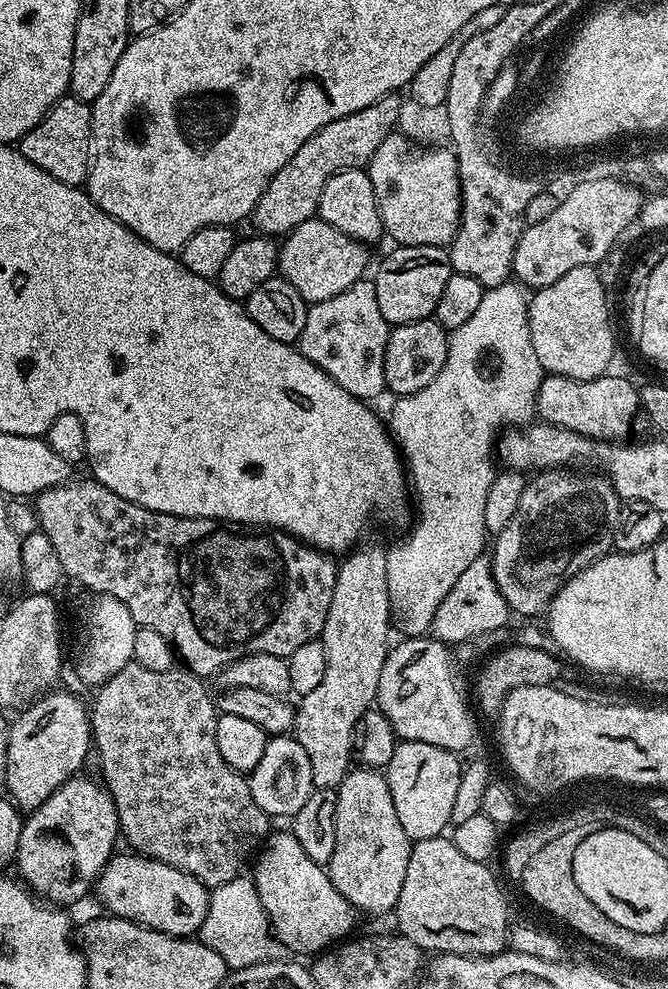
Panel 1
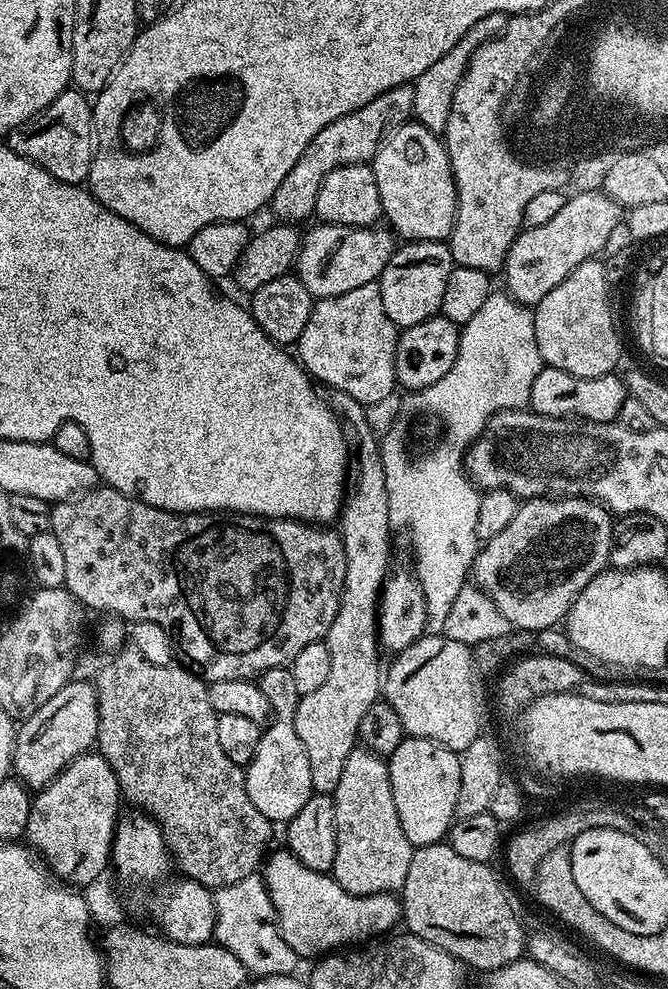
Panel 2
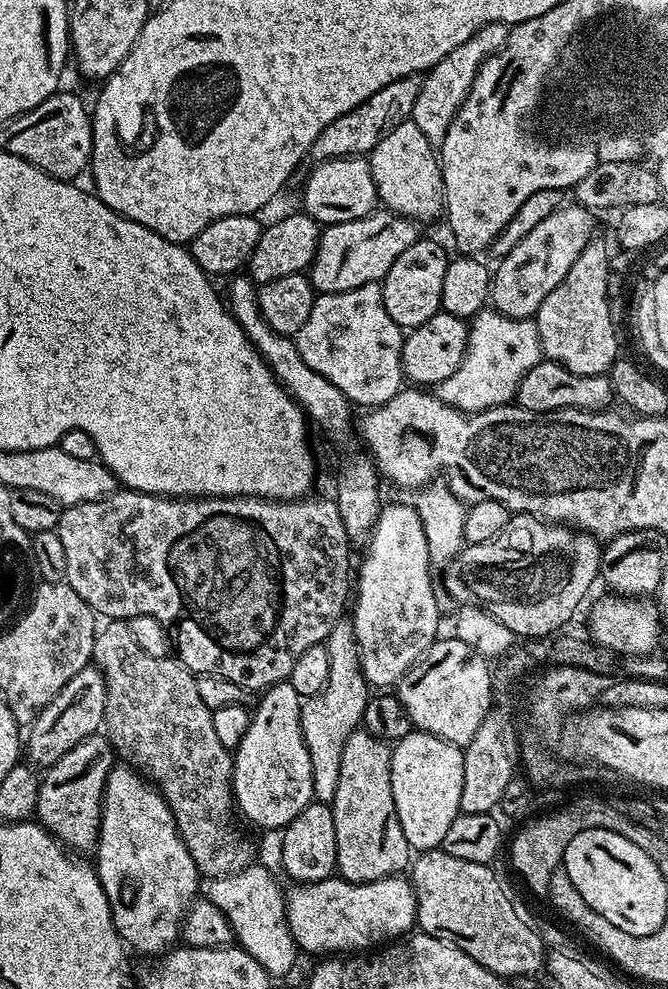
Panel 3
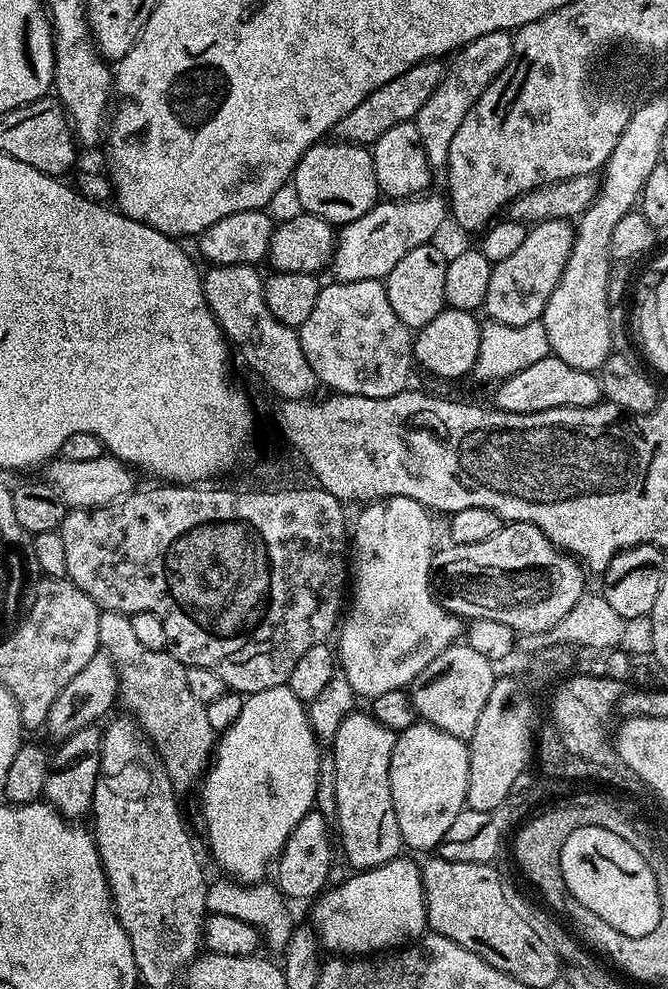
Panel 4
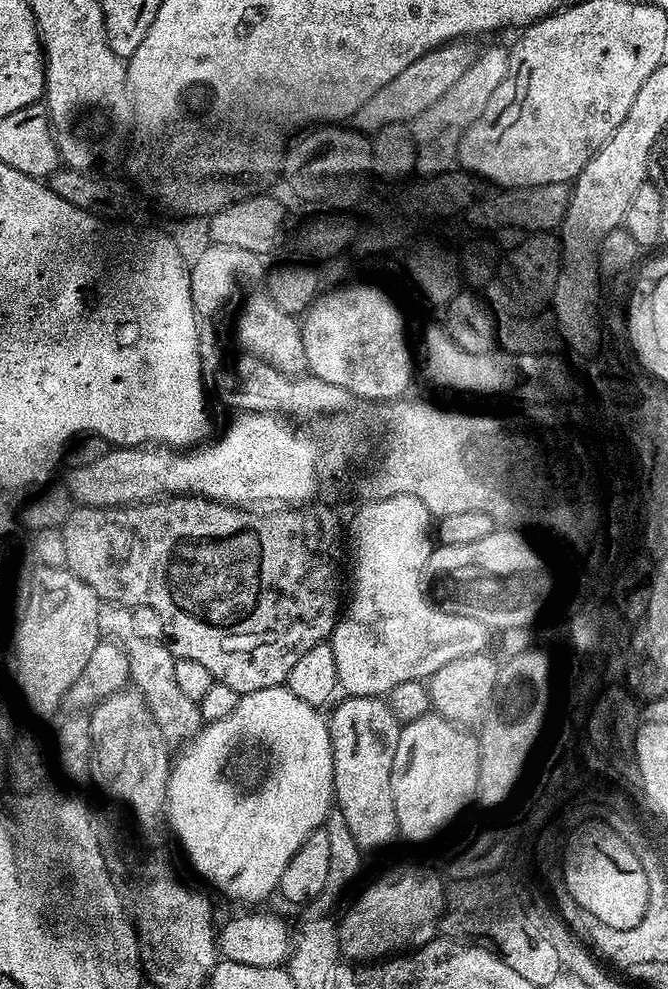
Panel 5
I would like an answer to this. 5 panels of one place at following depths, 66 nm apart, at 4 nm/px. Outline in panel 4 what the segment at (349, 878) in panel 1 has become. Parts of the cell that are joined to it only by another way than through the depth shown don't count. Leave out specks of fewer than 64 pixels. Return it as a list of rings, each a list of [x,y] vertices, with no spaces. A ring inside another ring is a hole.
[[[353,710],[347,718],[342,722],[342,726],[338,726],[338,734],[330,742],[332,748],[332,757],[330,763],[332,771],[336,773],[336,796],[337,796],[337,814],[334,821],[335,827],[340,827],[340,836],[338,832],[338,846],[344,850],[344,856],[348,859],[347,867],[352,870],[363,870],[365,868],[381,868],[386,862],[397,859],[401,855],[402,841],[400,839],[400,831],[398,830],[398,818],[394,814],[394,798],[390,798],[390,758],[394,754],[394,746],[396,745],[397,733],[392,732],[386,726],[382,726],[382,722],[378,722],[372,717],[371,711]]]

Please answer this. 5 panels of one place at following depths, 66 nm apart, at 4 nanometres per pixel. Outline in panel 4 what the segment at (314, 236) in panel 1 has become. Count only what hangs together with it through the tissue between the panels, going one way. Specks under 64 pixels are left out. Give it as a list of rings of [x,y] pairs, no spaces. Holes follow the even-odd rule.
[[[421,194],[415,198],[381,199],[362,218],[343,225],[336,237],[336,249],[332,255],[330,272],[339,282],[384,280],[410,250],[433,243],[436,231],[450,216],[450,204],[443,195]]]

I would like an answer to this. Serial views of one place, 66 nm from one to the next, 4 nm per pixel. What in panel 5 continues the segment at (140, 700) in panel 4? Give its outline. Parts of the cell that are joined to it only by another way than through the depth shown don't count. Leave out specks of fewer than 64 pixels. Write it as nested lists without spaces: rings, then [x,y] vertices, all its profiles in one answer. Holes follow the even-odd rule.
[[[101,603],[100,631],[105,637],[121,644],[128,652],[131,683],[143,692],[144,699],[152,708],[158,726],[164,731],[164,737],[169,742],[176,742],[176,740],[187,742],[193,739],[202,727],[199,703],[186,698],[186,694],[178,688],[178,682],[174,676],[177,657],[172,655],[171,647],[164,640],[151,640],[142,635],[136,629],[132,613],[133,609],[127,608],[125,604]]]

